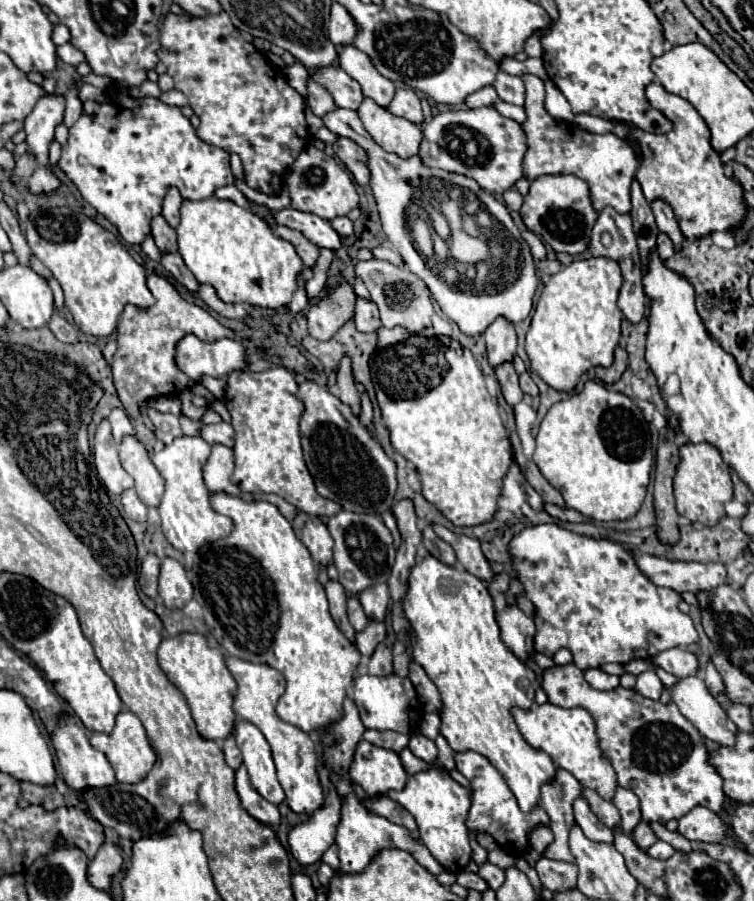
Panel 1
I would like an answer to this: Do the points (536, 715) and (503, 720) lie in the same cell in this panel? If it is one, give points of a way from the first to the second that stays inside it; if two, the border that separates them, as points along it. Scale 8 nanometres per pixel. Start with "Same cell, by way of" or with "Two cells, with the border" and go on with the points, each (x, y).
Two cells, with the border (534, 703), (527, 711), (522, 708), (513, 708), (511, 710), (513, 718), (515, 718), (523, 738), (535, 750), (547, 753), (558, 769)

